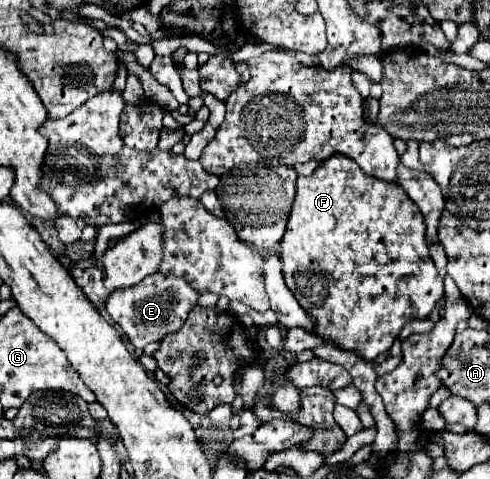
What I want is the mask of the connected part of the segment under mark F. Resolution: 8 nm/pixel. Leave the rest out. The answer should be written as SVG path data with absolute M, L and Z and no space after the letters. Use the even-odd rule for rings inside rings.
M333 155L331 159L323 161L321 167L309 175L309 177L299 177L297 179L297 195L295 195L295 203L293 203L293 211L291 211L291 219L287 223L287 231L281 239L281 261L283 261L283 273L285 273L285 285L291 289L291 293L295 295L295 299L299 301L299 305L305 309L305 313L315 321L315 335L331 341L335 347L339 349L347 349L347 351L355 351L359 357L363 357L365 361L373 361L377 355L385 353L391 349L393 341L397 339L399 331L413 319L427 319L429 313L433 311L435 303L443 297L443 277L439 275L431 255L429 255L429 247L425 241L425 219L419 211L419 207L407 197L407 193L401 189L401 185L397 183L387 183L387 181L379 181L375 177L367 177L359 165L355 161L351 161L345 155Z

